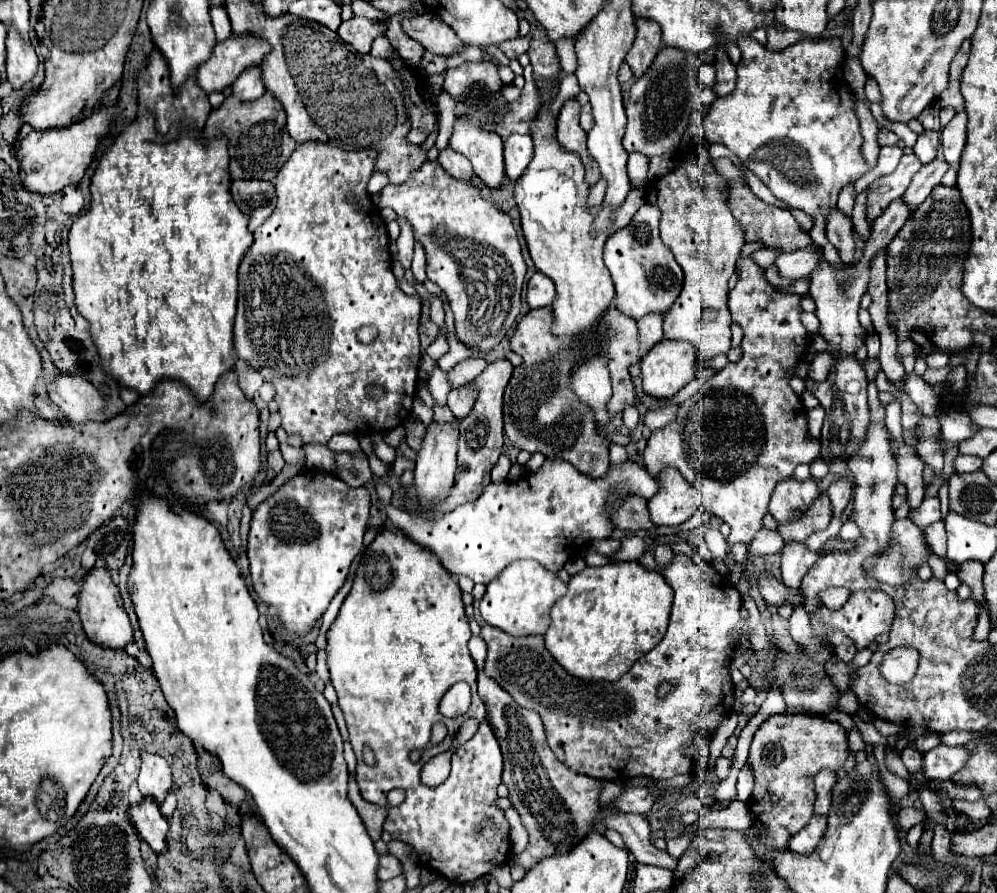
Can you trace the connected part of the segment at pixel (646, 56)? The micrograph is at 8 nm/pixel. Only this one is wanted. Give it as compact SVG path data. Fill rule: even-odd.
M635 18L635 24L637 36L625 56L625 62L631 66L635 78L641 78L661 48L661 30L657 22L645 22L645 18Z

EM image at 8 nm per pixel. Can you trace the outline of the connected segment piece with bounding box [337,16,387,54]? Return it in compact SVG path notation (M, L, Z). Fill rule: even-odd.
M353 16L349 22L341 24L337 34L341 36L341 40L349 42L357 52L369 54L371 52L371 44L379 34L385 34L387 24L385 22L371 22L367 18L359 18Z

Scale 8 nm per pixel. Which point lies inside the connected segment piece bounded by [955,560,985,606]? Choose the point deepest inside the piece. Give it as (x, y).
(970, 572)

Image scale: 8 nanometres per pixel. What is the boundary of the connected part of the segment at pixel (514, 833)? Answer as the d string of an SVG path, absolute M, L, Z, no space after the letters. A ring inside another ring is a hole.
M514 808L505 810L506 819L510 825L509 838L513 852L521 854L527 846L527 832L521 823L521 819Z

